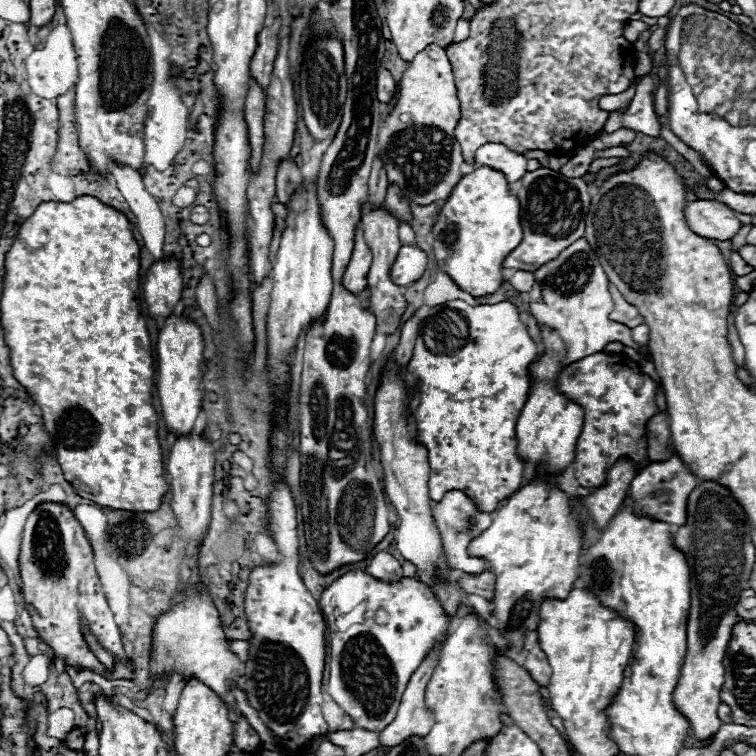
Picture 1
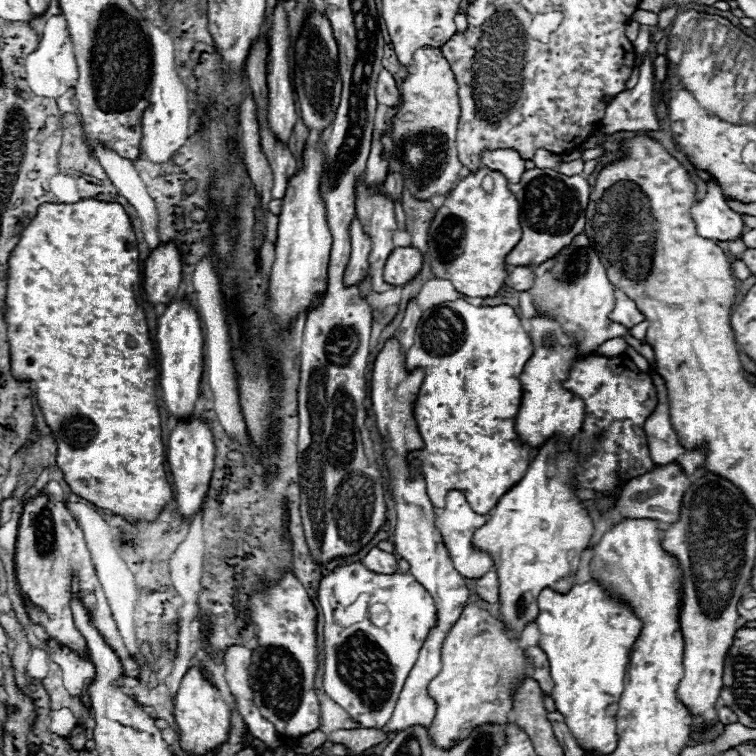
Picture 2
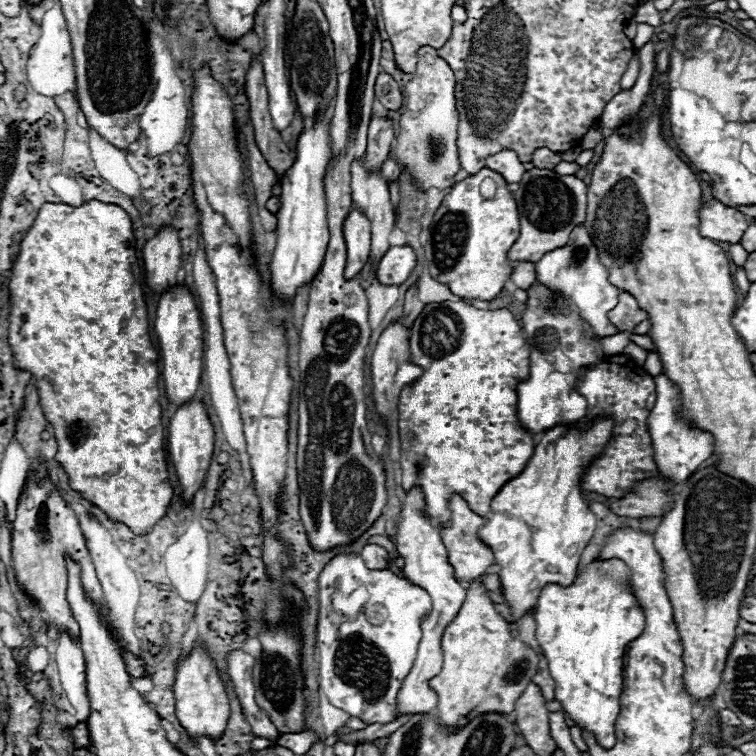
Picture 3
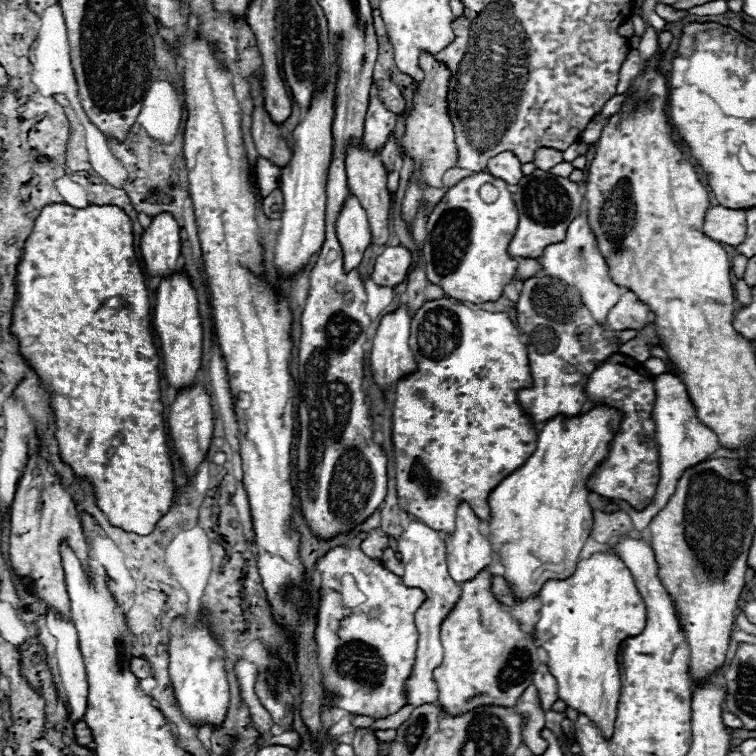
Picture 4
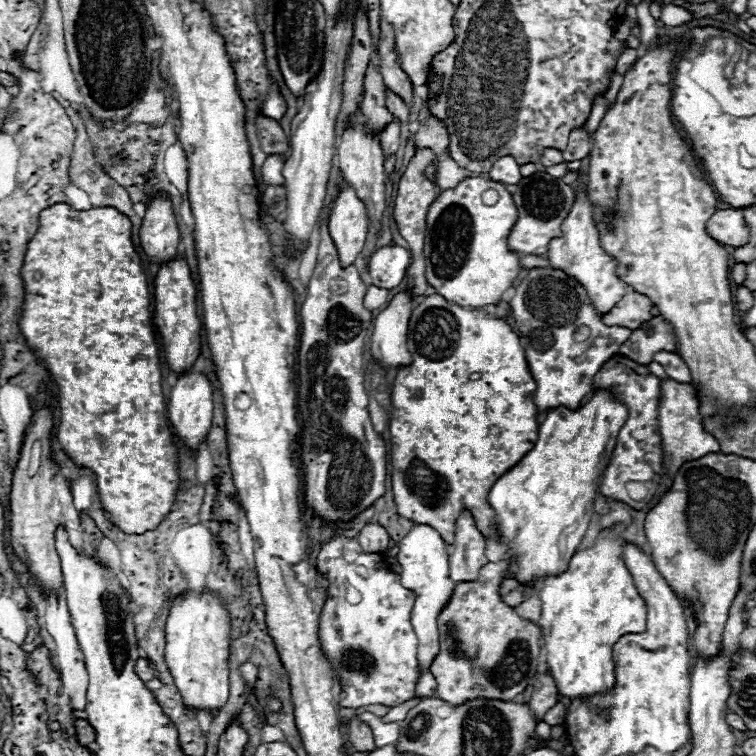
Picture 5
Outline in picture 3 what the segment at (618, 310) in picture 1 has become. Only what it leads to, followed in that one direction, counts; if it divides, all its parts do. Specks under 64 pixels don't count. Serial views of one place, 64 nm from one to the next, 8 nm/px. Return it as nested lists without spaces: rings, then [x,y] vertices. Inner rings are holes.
[[[622,292],[618,296],[618,304],[612,312],[608,312],[610,322],[618,328],[618,330],[632,330],[634,326],[638,326],[644,318],[648,318],[648,314],[644,310],[640,310],[638,302],[634,300],[634,296],[630,296],[628,292]]]

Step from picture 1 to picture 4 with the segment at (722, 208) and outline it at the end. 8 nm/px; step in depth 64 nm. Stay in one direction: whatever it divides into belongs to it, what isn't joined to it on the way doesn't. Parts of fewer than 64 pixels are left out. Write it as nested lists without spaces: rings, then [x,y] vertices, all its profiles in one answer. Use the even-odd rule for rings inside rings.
[[[710,206],[704,216],[702,232],[716,242],[738,246],[746,236],[746,214],[744,210]]]

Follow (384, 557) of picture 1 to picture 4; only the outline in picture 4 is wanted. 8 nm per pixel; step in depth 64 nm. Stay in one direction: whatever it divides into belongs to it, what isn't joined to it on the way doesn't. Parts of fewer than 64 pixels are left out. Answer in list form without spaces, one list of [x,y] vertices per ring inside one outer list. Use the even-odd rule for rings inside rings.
[[[372,530],[366,540],[362,542],[362,552],[368,556],[368,558],[376,558],[376,560],[382,560],[382,554],[384,550],[388,548],[388,536],[382,534],[380,530]]]

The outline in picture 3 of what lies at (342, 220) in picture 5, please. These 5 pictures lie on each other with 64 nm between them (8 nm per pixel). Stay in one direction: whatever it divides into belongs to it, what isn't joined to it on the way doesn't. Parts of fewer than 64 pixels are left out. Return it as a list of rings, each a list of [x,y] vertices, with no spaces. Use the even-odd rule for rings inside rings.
[[[352,206],[352,212],[344,222],[344,238],[348,246],[344,276],[346,280],[350,280],[356,274],[360,274],[360,270],[364,268],[370,256],[370,222],[364,214],[358,212],[356,206]]]

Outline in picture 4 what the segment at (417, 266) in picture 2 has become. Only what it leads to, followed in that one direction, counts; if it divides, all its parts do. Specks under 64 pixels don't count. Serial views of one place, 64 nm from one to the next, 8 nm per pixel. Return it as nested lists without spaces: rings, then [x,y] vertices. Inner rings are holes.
[[[388,246],[374,264],[372,280],[380,286],[396,286],[406,280],[412,266],[412,252],[404,246]]]

